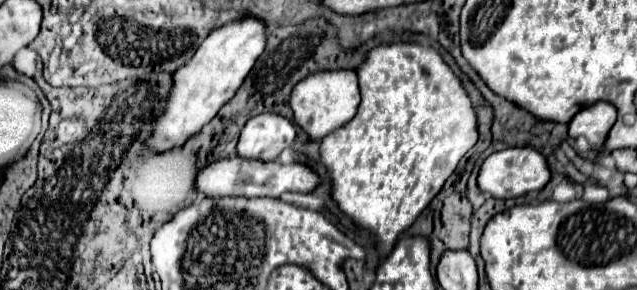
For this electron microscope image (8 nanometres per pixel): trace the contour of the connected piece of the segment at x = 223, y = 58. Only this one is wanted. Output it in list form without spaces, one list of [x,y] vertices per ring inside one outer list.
[[[243,16],[211,30],[193,58],[175,72],[165,112],[157,118],[157,126],[147,140],[147,146],[163,152],[175,146],[183,146],[187,138],[197,134],[219,112],[219,108],[233,98],[233,94],[239,90],[245,76],[253,68],[255,60],[265,50],[265,44],[267,24],[265,20],[255,16]]]

